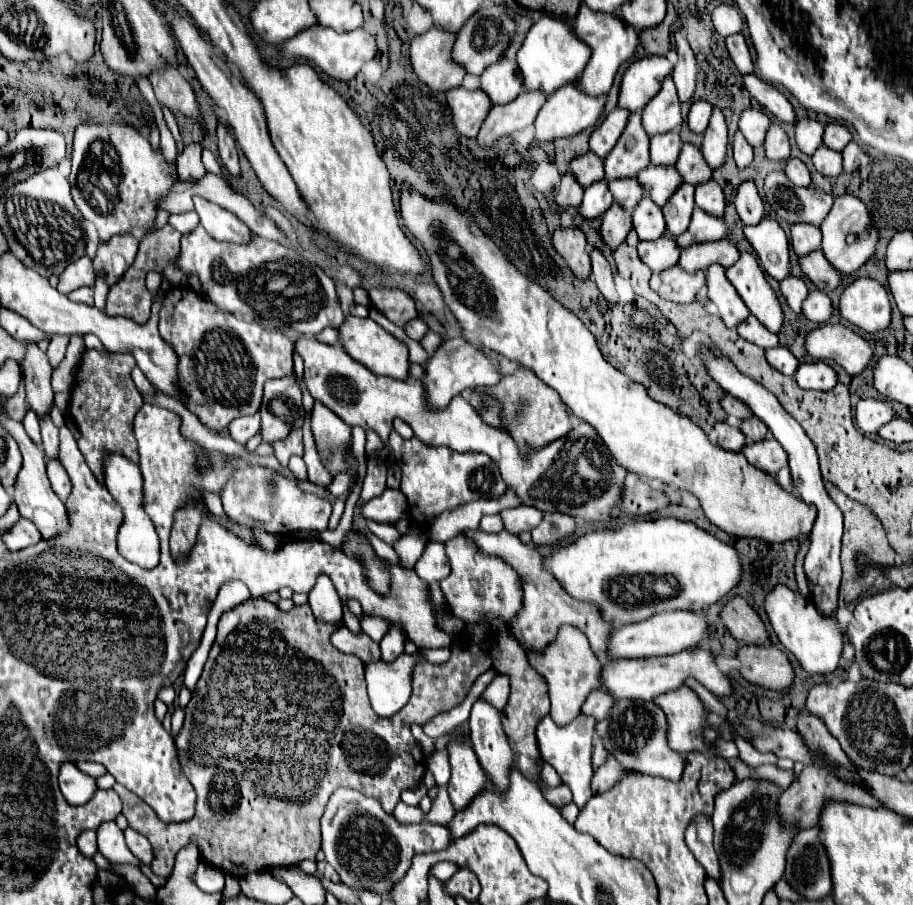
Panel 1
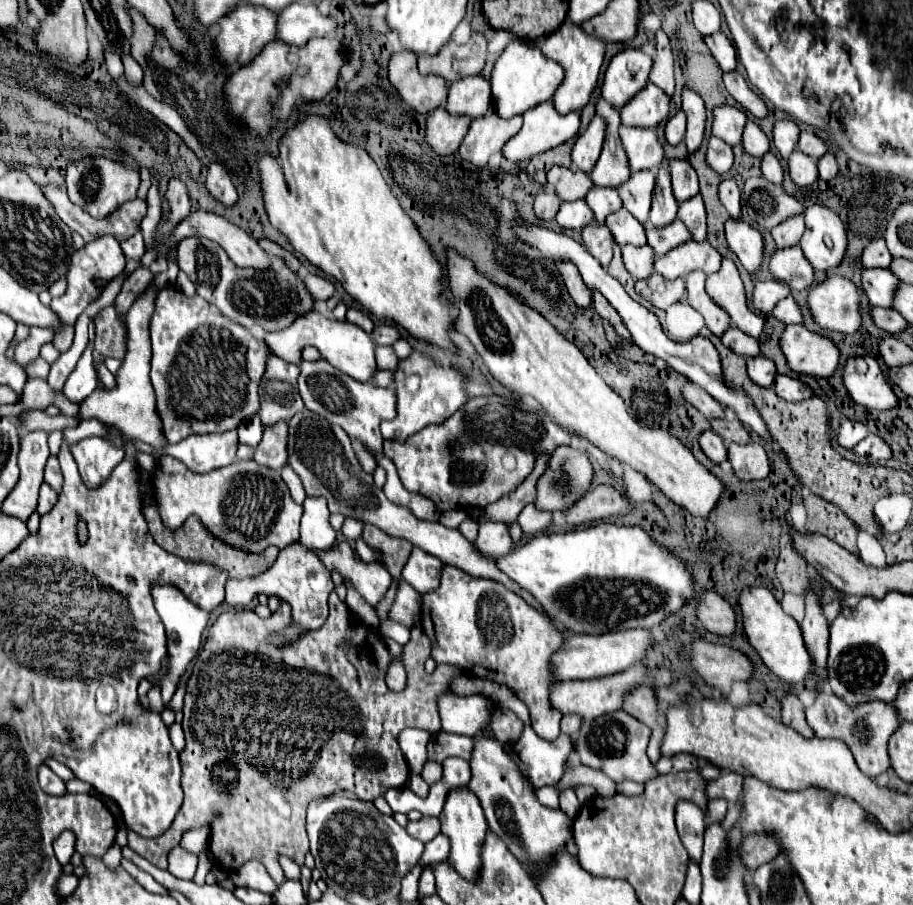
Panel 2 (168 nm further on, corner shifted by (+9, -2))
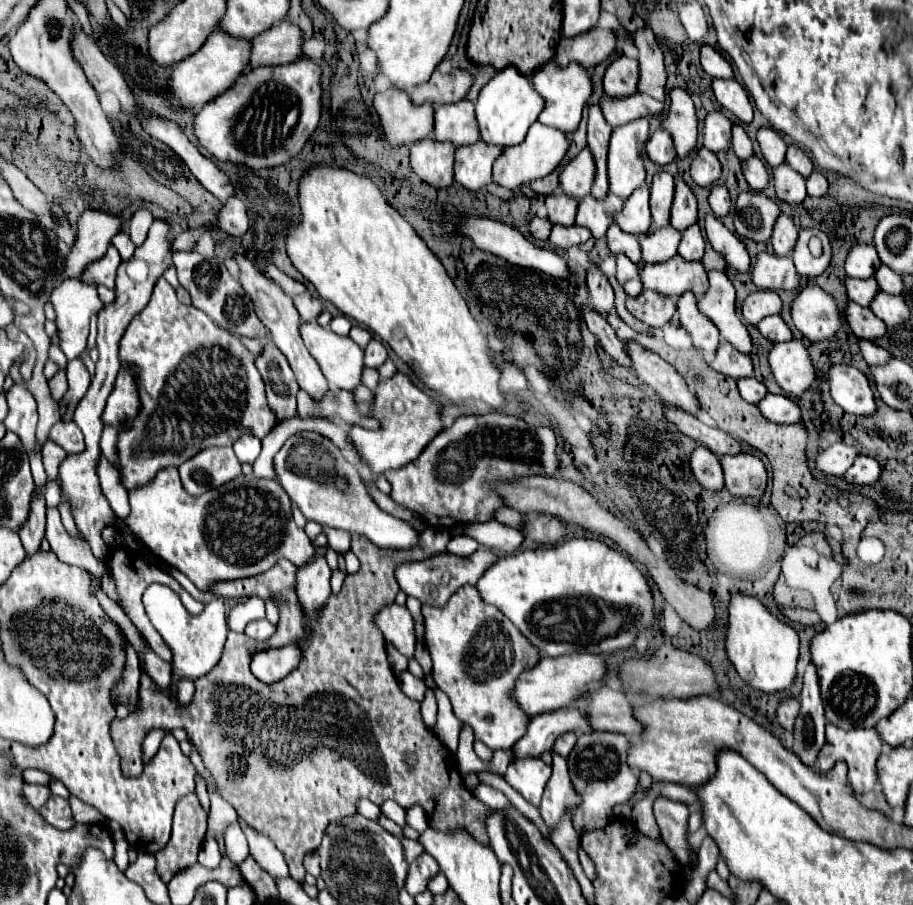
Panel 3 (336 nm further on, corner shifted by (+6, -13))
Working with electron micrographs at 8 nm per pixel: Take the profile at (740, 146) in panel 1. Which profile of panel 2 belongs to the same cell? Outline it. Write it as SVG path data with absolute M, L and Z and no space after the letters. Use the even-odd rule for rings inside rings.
M711 137L709 145L707 145L707 163L721 175L729 173L731 165L733 165L733 149L731 145L723 143L723 139L719 137Z

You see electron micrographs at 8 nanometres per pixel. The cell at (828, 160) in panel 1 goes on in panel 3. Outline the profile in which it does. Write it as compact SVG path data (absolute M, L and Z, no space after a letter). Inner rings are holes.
M780 164L772 170L776 198L788 204L800 204L806 198L806 178L790 170L790 166Z

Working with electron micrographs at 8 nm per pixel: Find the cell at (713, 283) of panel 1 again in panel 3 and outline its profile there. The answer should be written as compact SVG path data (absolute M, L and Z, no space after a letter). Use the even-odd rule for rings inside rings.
M682 294L676 300L676 310L678 310L678 322L690 334L694 348L706 354L714 354L720 342L720 334L718 328L708 318L702 318L702 314L698 314L694 294Z

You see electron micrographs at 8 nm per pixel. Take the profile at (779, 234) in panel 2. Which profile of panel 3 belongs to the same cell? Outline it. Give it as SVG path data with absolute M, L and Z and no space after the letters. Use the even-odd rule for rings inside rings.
M780 214L774 224L772 238L770 238L774 252L778 256L788 256L790 250L794 248L796 240L798 240L798 228L794 226L794 222L786 214Z

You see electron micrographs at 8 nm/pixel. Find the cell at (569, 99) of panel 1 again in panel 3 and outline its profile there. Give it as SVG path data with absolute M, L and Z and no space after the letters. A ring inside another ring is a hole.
M534 122L526 134L526 140L520 146L512 146L512 148L502 150L502 154L494 162L492 178L496 184L500 184L508 190L514 190L522 184L528 184L532 180L548 176L560 164L566 150L568 150L568 140L566 140L566 136L562 136L562 132L558 132L554 128L546 128L540 122Z

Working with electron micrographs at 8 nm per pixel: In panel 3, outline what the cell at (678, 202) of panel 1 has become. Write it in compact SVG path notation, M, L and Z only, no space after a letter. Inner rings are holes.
M660 168L650 184L650 210L652 210L652 220L658 226L670 224L672 198L674 198L674 176Z

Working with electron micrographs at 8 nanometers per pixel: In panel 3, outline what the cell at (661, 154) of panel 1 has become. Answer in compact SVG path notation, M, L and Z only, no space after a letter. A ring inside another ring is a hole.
M648 118L632 120L612 130L608 150L608 182L610 194L628 198L634 188L644 186L644 154L642 146L648 138Z

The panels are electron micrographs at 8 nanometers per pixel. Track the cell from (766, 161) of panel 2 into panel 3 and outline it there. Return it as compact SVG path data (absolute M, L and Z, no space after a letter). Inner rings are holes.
M750 156L748 160L742 162L742 174L752 190L762 190L768 184L768 170L764 162L756 156Z

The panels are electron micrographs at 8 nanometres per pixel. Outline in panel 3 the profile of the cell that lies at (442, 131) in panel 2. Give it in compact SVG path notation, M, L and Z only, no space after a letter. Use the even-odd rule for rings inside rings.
M430 138L416 142L414 146L410 146L410 168L422 182L426 182L434 188L446 188L452 184L450 166L454 164L454 150L456 148L450 146L450 142L430 142Z

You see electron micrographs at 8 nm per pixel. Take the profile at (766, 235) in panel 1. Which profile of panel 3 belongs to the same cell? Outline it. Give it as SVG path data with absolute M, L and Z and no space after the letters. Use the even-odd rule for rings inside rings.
M706 214L704 216L704 228L706 228L706 236L712 244L712 248L736 270L740 272L748 272L750 270L750 256L746 246L742 244L742 240L730 232L714 214Z

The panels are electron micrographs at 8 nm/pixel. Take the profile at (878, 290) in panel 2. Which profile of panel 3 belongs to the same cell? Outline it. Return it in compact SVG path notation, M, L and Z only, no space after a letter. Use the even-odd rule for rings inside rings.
M846 278L844 284L846 284L848 300L854 300L860 306L870 306L870 302L874 300L874 294L878 294L878 286L874 278L866 278L866 280Z

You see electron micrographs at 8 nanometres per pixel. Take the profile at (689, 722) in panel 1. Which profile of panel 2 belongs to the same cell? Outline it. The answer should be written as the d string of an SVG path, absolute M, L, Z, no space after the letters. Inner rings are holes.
M641 685L641 687L633 689L625 697L623 711L627 711L629 715L635 715L637 719L641 719L651 729L647 755L653 764L657 763L657 759L661 757L661 741L663 741L665 727L659 723L661 709L659 709L659 699L657 699L655 691L649 685Z

